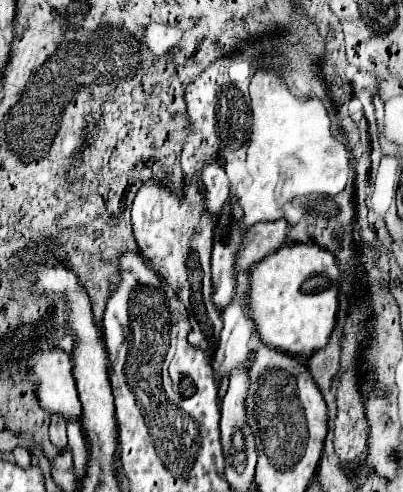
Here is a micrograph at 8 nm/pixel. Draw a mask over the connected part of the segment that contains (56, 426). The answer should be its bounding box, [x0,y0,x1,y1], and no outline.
[50,416,68,450]

